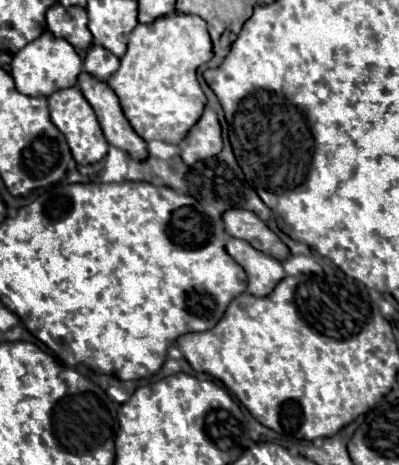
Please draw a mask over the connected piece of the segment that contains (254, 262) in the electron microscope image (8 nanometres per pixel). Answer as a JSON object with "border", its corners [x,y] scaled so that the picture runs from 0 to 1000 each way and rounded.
{"border":[[[576,512],[566,542],[612,576],[622,594],[622,628],[632,637],[672,637],[687,615],[717,594],[707,568],[692,555],[642,538],[602,512]]]}

